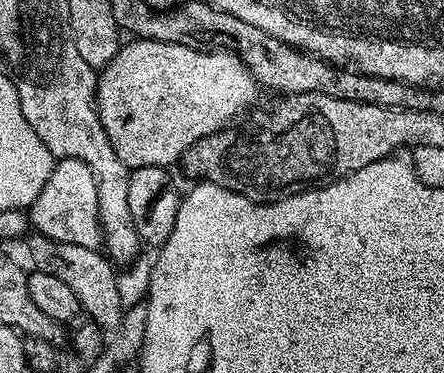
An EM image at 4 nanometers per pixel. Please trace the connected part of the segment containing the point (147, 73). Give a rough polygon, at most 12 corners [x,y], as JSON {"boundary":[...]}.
{"boundary":[[130,39],[98,77],[127,169],[174,167],[260,86],[235,53]]}

